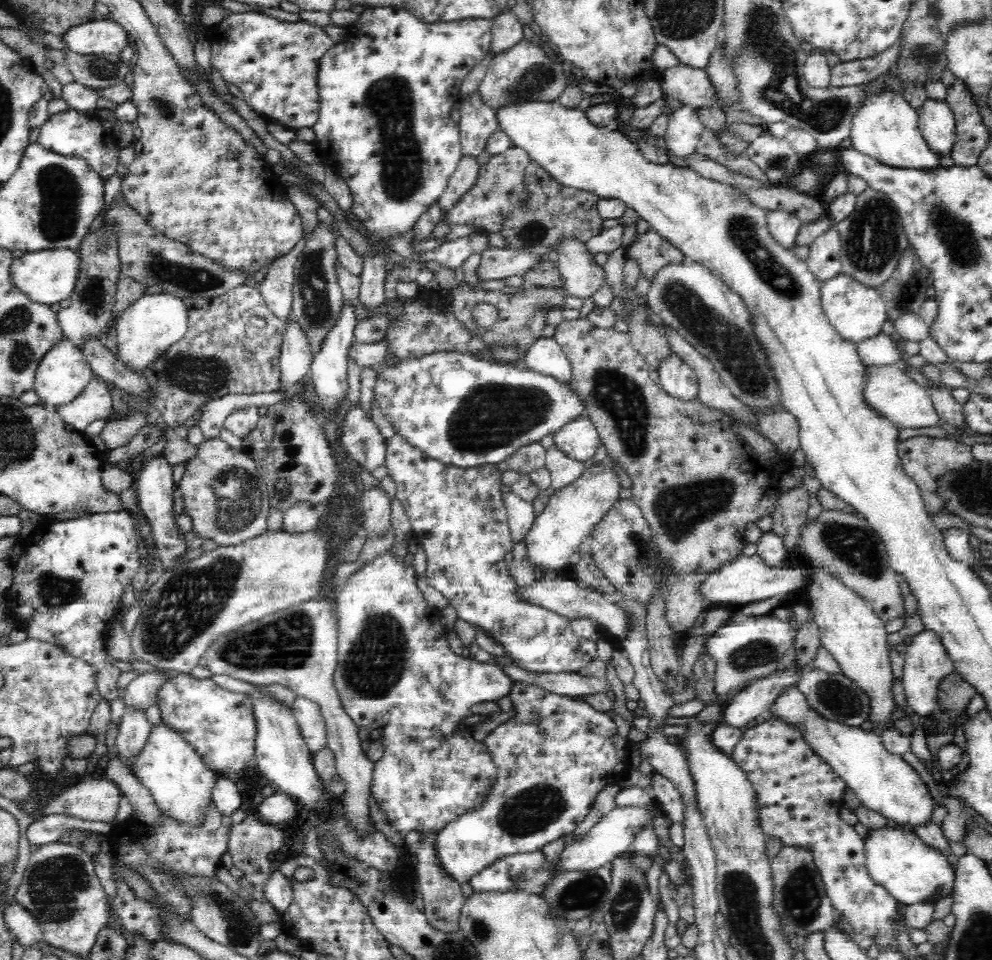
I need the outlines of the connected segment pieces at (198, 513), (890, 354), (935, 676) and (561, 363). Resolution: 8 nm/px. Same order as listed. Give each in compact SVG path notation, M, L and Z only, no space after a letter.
M205 438L196 444L196 454L186 461L179 490L184 502L183 513L192 522L190 531L202 540L211 540L217 547L236 546L246 539L261 535L267 530L267 518L271 511L265 476L258 471L252 457L228 446L222 438Z
M884 333L862 340L856 346L857 354L861 358L860 362L864 366L886 366L886 364L895 363L901 366L895 342Z
M923 629L921 632L912 636L906 654L904 655L903 676L901 682L904 685L908 706L914 711L914 715L922 719L932 715L939 705L937 704L938 686L942 679L953 672L953 662L947 655L947 650L942 644L938 633Z
M540 337L537 339L524 352L523 362L524 366L534 372L552 376L560 382L572 384L570 380L572 378L570 363L553 338Z

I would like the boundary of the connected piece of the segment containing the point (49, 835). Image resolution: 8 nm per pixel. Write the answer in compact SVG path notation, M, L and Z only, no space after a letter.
M51 814L43 818L36 818L28 826L26 837L28 842L36 846L42 846L52 842L58 842L64 832L69 829L78 831L88 831L88 833L98 833L107 836L111 832L111 826L100 822L83 822L75 820L62 814Z

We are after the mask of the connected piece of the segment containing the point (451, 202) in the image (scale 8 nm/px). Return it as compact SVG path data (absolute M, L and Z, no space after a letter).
M463 154L456 170L450 176L444 192L438 198L439 206L442 207L443 215L450 212L467 190L470 190L478 178L480 164L476 161L476 156Z

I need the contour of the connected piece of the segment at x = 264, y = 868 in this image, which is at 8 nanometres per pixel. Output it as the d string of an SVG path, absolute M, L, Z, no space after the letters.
M253 814L248 815L245 820L242 820L241 824L232 826L227 852L232 857L232 865L243 872L248 884L256 888L256 890L263 890L274 870L272 856L280 856L283 845L282 830L278 830L272 825L264 824L256 814Z

